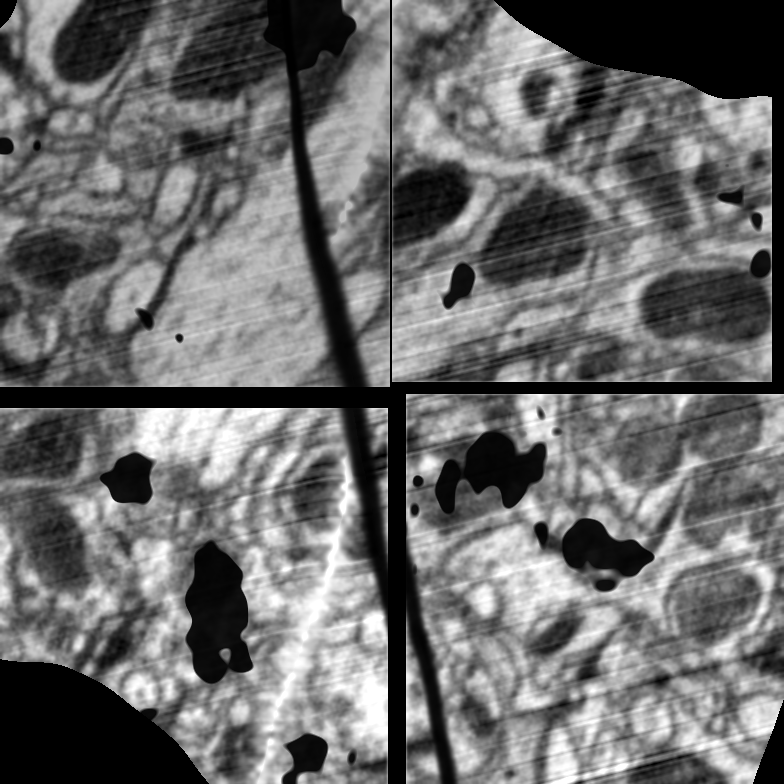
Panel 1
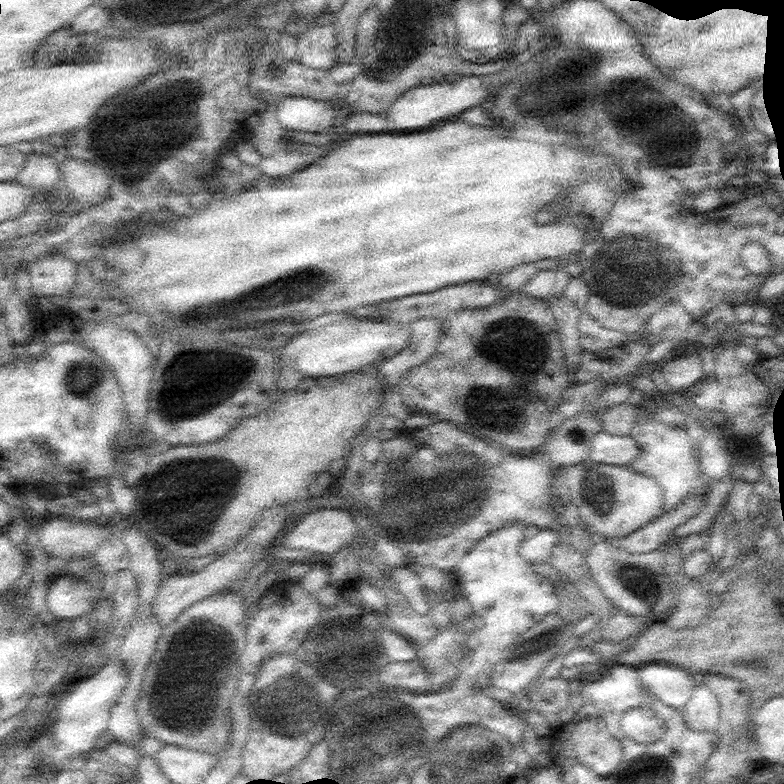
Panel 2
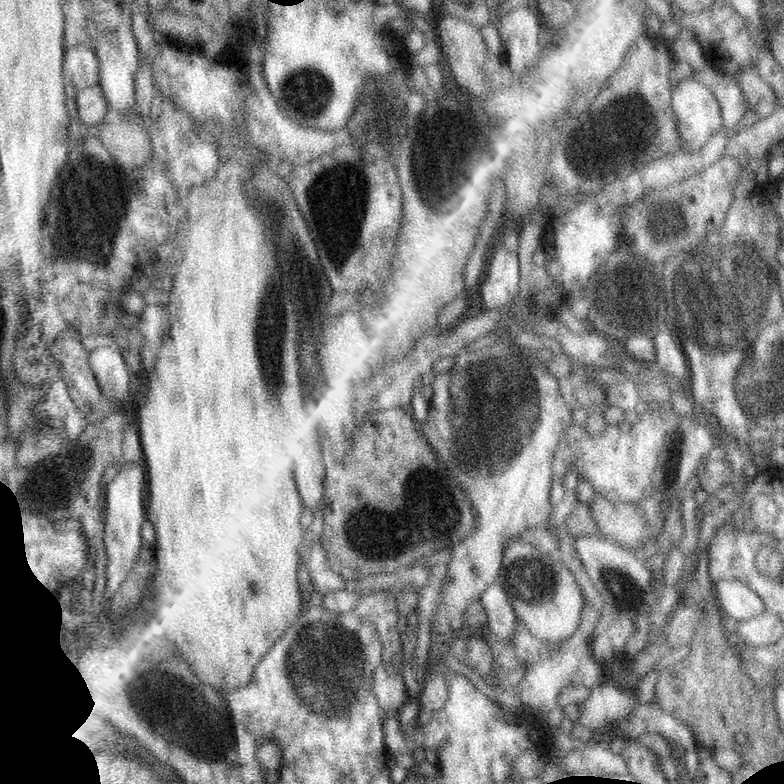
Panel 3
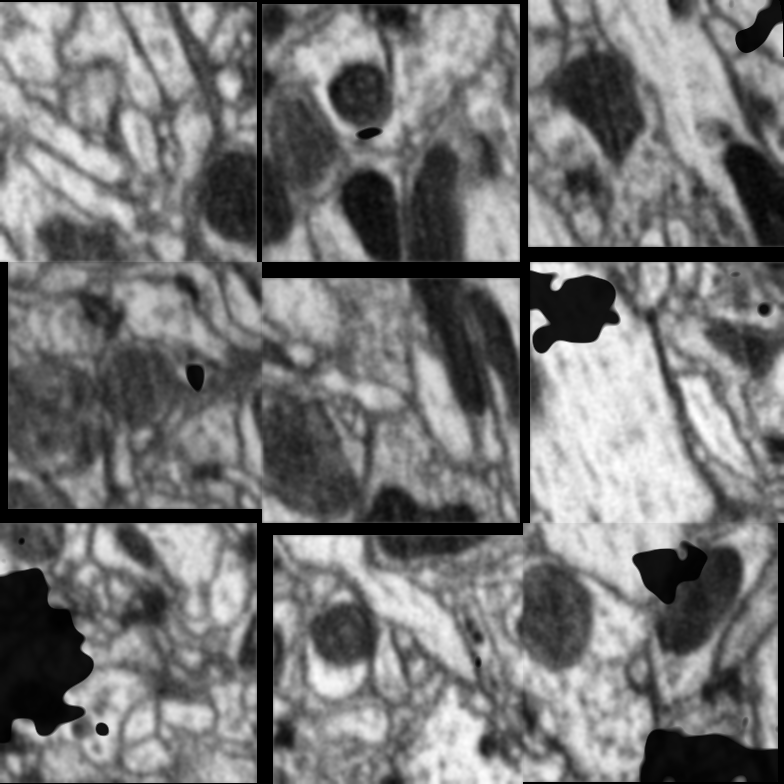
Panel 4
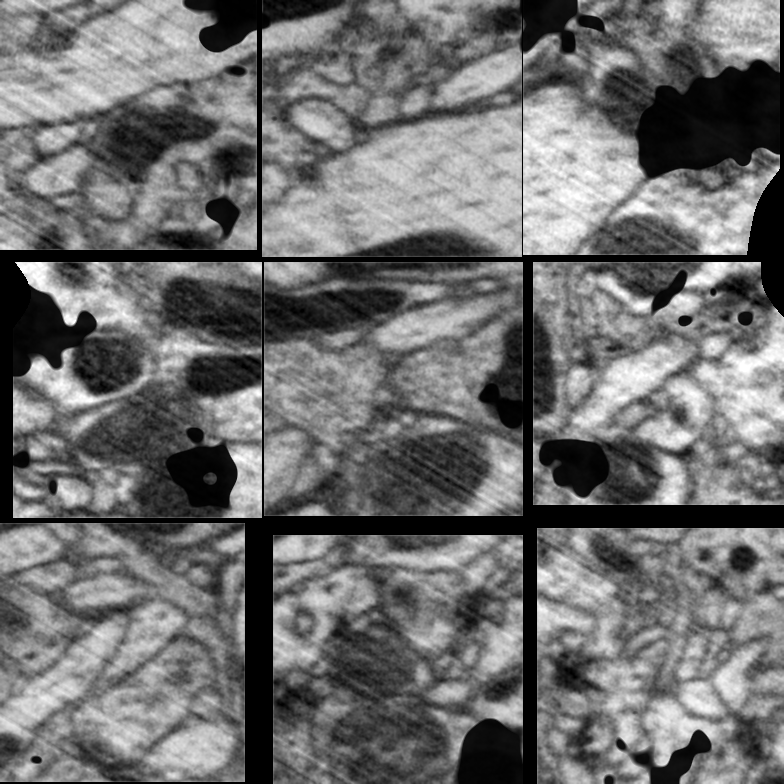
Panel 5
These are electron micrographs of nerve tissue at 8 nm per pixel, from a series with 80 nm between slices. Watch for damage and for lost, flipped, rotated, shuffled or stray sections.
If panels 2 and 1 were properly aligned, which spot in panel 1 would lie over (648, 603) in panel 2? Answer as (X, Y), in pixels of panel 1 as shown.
(487, 719)

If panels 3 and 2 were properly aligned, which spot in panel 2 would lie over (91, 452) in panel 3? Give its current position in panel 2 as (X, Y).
(383, 80)

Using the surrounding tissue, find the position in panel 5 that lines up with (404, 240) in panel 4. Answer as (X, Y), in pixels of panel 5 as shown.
(254, 347)

